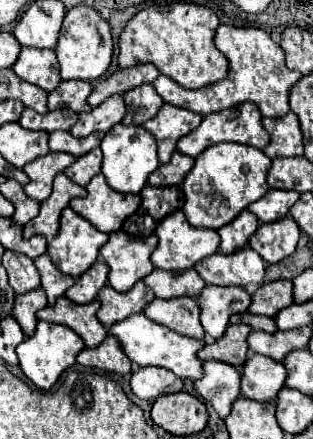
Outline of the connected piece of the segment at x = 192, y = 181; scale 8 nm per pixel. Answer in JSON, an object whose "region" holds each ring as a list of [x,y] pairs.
{"region":[[[217,143],[205,149],[197,159],[193,169],[187,173],[183,181],[185,205],[183,213],[187,221],[195,227],[211,227],[219,229],[233,221],[247,205],[261,199],[269,189],[265,175],[271,167],[271,159],[249,145],[239,143]]]}

